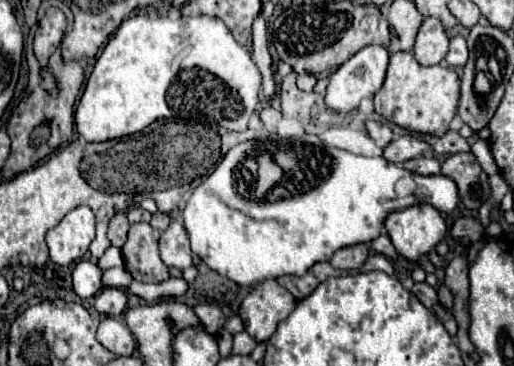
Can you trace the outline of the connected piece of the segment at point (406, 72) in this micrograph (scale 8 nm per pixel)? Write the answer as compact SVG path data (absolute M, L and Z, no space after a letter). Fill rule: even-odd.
M396 52L390 56L390 66L380 92L374 94L374 106L380 116L402 128L442 136L448 132L450 122L458 110L458 98L460 80L452 68L442 64L422 66L412 52Z

